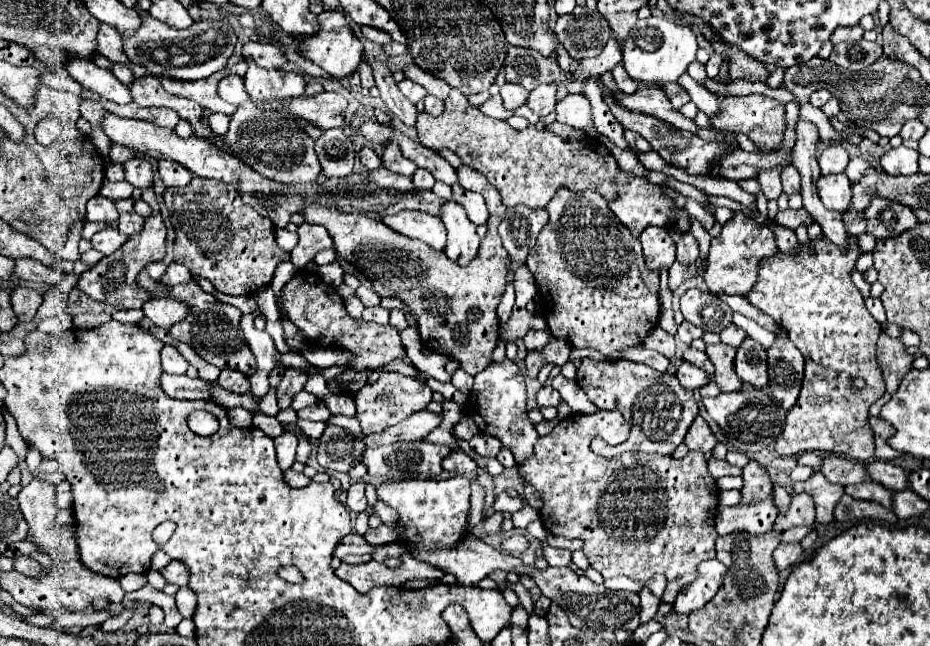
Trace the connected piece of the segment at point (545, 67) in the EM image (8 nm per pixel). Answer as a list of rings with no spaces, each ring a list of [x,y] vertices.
[[[510,47],[506,55],[506,81],[532,91],[542,83],[566,85],[570,93],[582,93],[584,82],[574,81],[572,73],[560,69],[554,57],[544,57],[536,49]]]

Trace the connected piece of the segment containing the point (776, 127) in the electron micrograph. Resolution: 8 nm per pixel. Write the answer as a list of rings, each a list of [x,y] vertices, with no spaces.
[[[716,95],[718,97],[718,115],[712,115],[712,127],[720,131],[730,133],[742,133],[746,135],[756,149],[760,151],[772,151],[780,145],[784,135],[784,105],[772,97],[766,95]]]

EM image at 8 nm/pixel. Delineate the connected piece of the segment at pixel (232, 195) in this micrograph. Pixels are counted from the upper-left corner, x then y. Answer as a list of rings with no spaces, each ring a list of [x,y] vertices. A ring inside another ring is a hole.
[[[194,177],[188,187],[170,187],[164,193],[164,203],[172,215],[172,225],[176,231],[174,243],[174,261],[186,265],[192,275],[208,279],[218,291],[228,295],[254,295],[258,289],[270,285],[276,265],[288,261],[290,253],[280,249],[274,239],[272,221],[258,215],[252,207],[244,205],[240,193],[230,183],[220,183],[216,179]]]

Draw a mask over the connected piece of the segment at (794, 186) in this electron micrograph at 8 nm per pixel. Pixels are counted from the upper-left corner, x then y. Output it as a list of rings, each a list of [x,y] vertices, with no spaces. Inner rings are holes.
[[[786,167],[782,171],[782,185],[784,185],[784,193],[792,195],[792,193],[800,193],[800,173],[796,171],[796,167]]]

